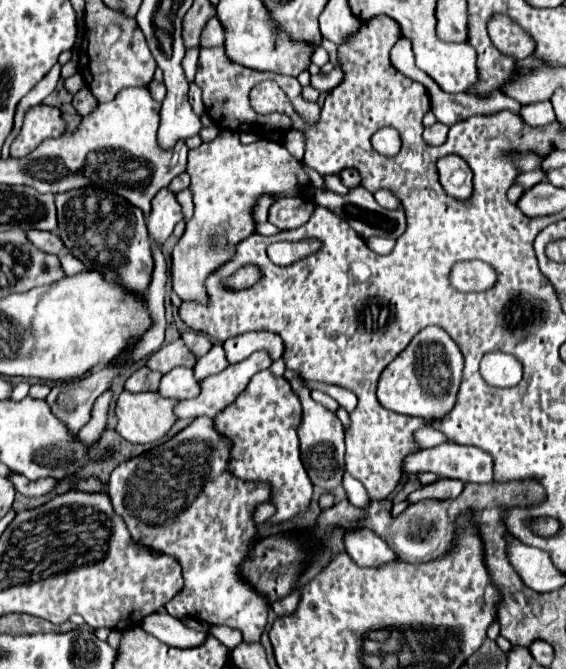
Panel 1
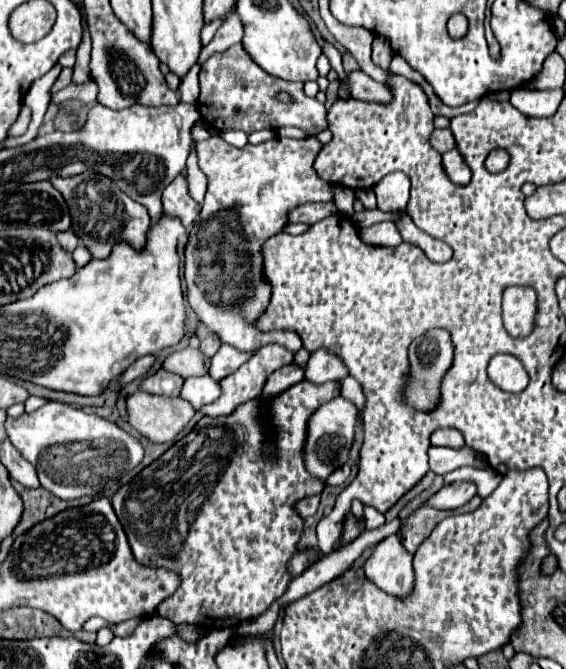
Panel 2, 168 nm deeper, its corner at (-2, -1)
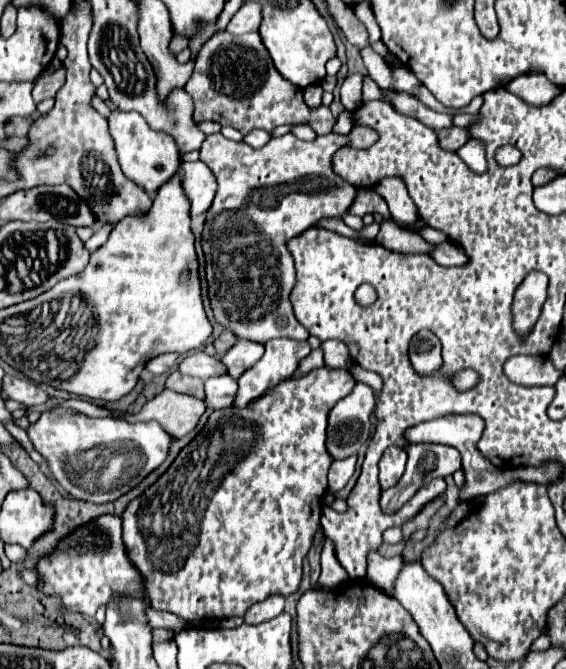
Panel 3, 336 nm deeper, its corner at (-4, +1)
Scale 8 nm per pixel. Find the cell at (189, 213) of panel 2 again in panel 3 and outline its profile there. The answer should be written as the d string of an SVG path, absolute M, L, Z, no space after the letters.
M182 163L182 187L192 201L192 217L208 211L216 195L216 185L216 177L206 163Z

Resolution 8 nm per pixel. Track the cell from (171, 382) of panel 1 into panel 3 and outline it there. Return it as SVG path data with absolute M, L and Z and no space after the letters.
M230 375L210 377L204 381L204 391L206 391L208 409L232 407L236 391L238 391L238 379L230 377Z

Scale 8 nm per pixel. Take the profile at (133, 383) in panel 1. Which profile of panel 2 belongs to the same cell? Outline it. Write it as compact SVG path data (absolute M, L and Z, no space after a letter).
M164 369L148 375L140 383L140 389L146 391L146 393L152 393L152 395L170 395L170 397L176 397L180 393L180 387L182 387L182 377L178 377L176 373L164 371Z

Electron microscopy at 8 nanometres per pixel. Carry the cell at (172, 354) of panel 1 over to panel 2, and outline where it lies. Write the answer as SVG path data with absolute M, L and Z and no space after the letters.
M192 347L170 353L162 363L162 369L172 371L172 373L176 373L180 377L206 375L208 367L210 367L210 359L204 357L198 349L192 349Z

